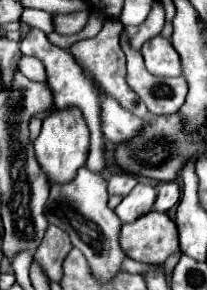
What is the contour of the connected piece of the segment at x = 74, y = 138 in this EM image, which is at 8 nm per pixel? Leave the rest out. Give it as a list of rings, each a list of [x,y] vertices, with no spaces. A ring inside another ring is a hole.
[[[74,108],[54,110],[48,118],[44,118],[42,132],[34,140],[34,152],[50,184],[62,184],[74,180],[78,168],[82,168],[88,158],[88,126],[86,122],[82,122],[82,112]]]

